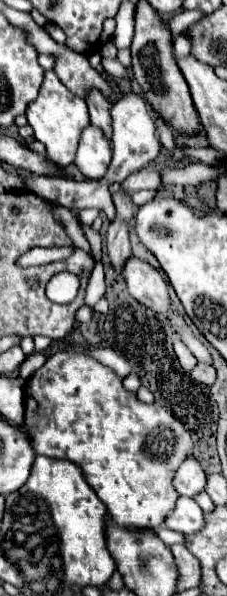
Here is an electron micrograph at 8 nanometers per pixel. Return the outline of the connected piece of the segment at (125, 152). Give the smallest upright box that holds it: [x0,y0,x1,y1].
[104,92,162,184]

